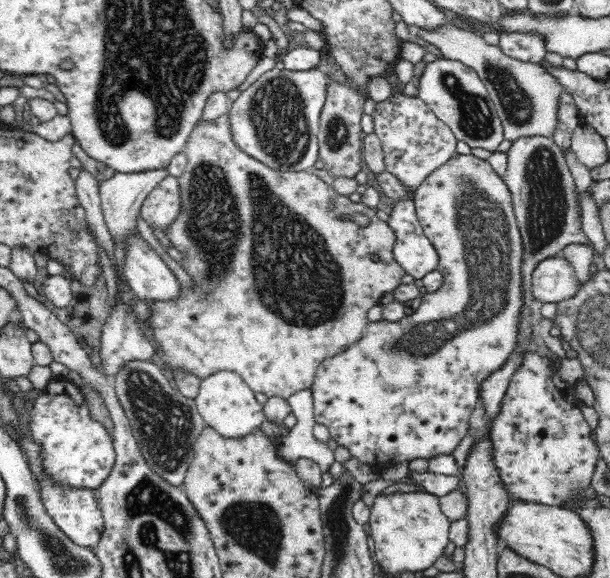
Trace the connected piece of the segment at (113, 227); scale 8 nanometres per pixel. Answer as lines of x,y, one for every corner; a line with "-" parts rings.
167,168
161,169
160,171
147,171
133,174
117,173
114,174
110,180
99,182
99,194
100,199
102,199
102,215
104,215
106,229
110,230
110,235
112,235
114,258
122,278
125,277
124,258
126,258
126,238
130,237
133,233
139,232
138,216
140,207
150,195
150,192
152,192
154,188
157,188
158,184
160,184
166,176
169,176

